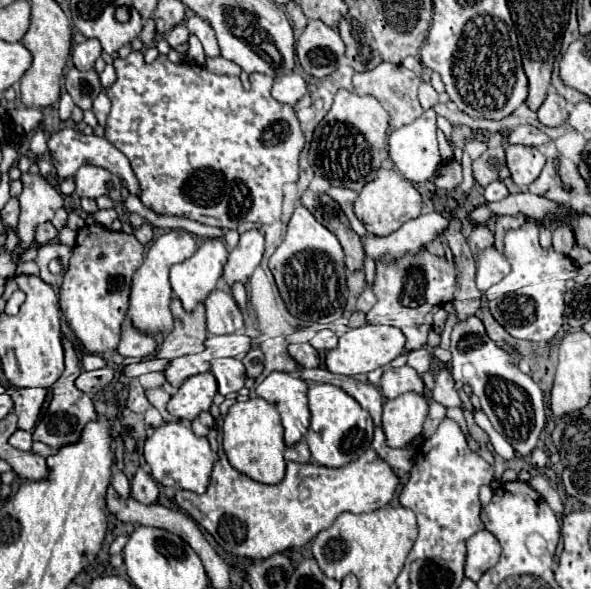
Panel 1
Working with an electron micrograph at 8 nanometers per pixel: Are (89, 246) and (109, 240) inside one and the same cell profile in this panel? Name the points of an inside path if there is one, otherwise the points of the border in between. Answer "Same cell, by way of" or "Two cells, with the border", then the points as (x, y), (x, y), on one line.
Same cell, by way of (97, 240)

